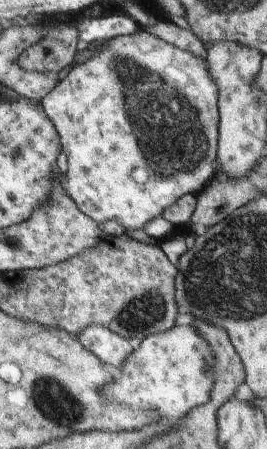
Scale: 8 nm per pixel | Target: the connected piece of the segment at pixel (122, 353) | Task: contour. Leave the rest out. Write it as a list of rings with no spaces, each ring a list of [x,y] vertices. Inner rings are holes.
[[[92,324],[80,330],[76,338],[107,367],[119,368],[133,352],[130,340],[126,336],[120,336],[102,324]]]

